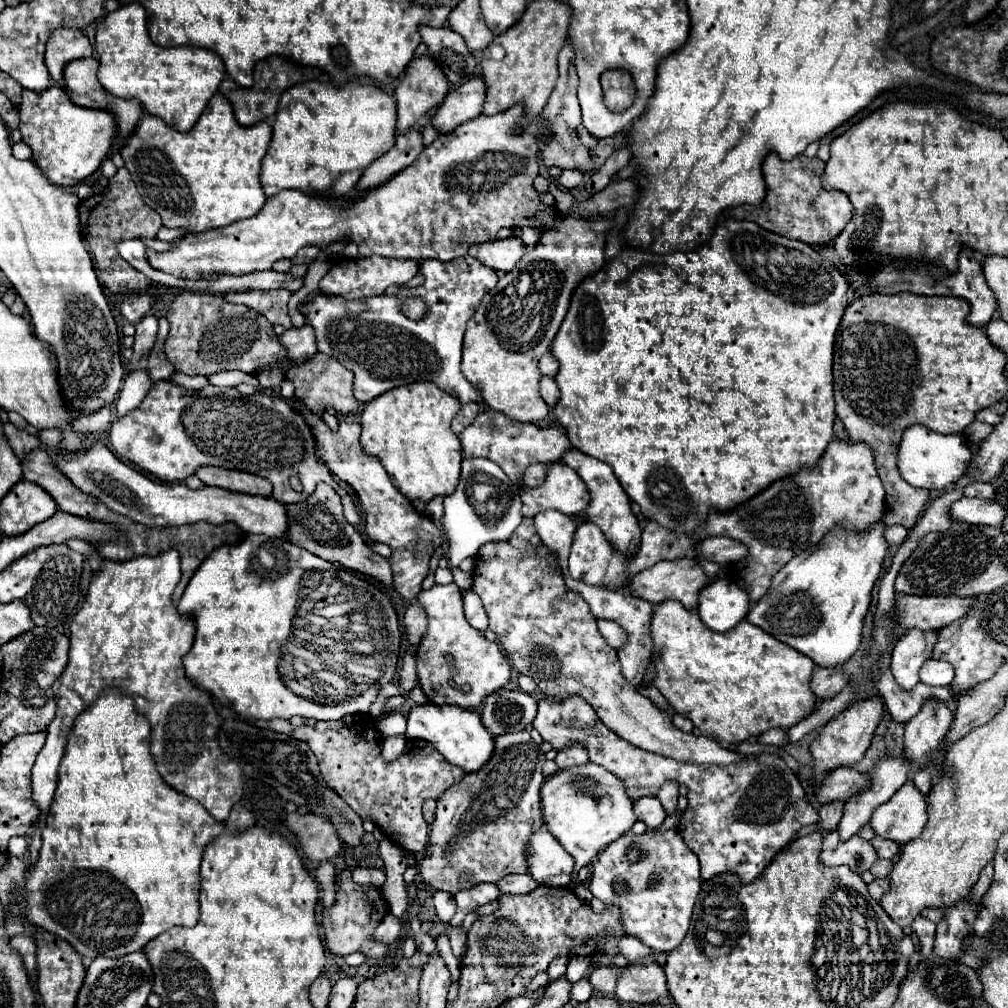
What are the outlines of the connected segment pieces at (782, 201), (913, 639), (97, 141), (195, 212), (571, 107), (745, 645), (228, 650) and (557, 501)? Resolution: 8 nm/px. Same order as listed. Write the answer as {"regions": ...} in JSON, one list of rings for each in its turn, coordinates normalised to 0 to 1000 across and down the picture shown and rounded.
{"regions":[[[[765,152],[757,162],[757,174],[761,182],[761,195],[755,203],[735,203],[729,207],[723,207],[723,215],[727,217],[739,217],[749,219],[753,225],[773,231],[777,235],[793,237],[803,243],[814,243],[822,241],[832,233],[832,229],[840,223],[846,211],[846,203],[842,195],[834,189],[818,189],[814,186],[814,174],[816,174],[816,160],[805,158],[799,154],[791,154],[787,160],[775,160],[769,152]]],[[[902,624],[888,640],[884,650],[884,666],[888,676],[896,684],[906,684],[912,678],[912,664],[920,654],[930,636],[930,626]]],[[[49,86],[43,92],[23,90],[19,130],[23,134],[23,142],[33,150],[31,160],[51,182],[59,186],[78,184],[82,178],[92,174],[104,160],[116,134],[110,112],[72,104],[61,86]]],[[[211,94],[207,108],[201,110],[193,126],[186,132],[178,132],[168,126],[162,118],[144,114],[136,124],[136,130],[126,138],[120,148],[124,166],[128,168],[132,180],[140,186],[140,195],[144,201],[160,213],[160,219],[168,227],[184,227],[186,231],[199,231],[213,225],[223,225],[231,219],[255,213],[263,201],[263,189],[257,182],[259,158],[269,140],[269,126],[259,120],[251,126],[239,126],[233,116],[229,102],[219,94]]],[[[563,43],[555,51],[555,78],[551,82],[551,88],[537,112],[543,128],[549,134],[549,140],[537,142],[535,154],[541,166],[557,166],[557,168],[578,168],[578,172],[586,172],[590,168],[590,152],[582,146],[578,146],[576,140],[572,140],[572,126],[576,124],[576,108],[572,100],[572,76],[568,70],[568,49]]],[[[658,596],[650,600],[650,612],[646,612],[646,634],[650,640],[648,680],[656,686],[670,707],[686,713],[686,717],[695,723],[697,729],[707,731],[717,741],[735,737],[745,729],[755,729],[765,721],[783,723],[799,713],[809,701],[809,689],[803,682],[809,662],[807,656],[741,616],[735,616],[725,626],[711,628],[697,620],[691,606],[678,604],[674,596]]],[[[245,531],[243,537],[237,541],[221,541],[213,549],[205,553],[193,566],[191,574],[188,576],[183,585],[182,592],[177,597],[176,606],[182,610],[191,612],[193,618],[193,636],[188,648],[182,652],[182,660],[186,670],[191,674],[195,682],[201,686],[211,688],[221,699],[227,699],[243,713],[289,713],[289,711],[303,711],[303,713],[314,713],[314,715],[326,715],[326,713],[336,713],[342,709],[352,709],[352,707],[366,707],[366,701],[370,693],[374,691],[374,686],[380,678],[388,678],[394,666],[394,656],[396,656],[396,640],[398,640],[398,626],[396,626],[396,614],[390,604],[388,594],[370,578],[366,578],[360,572],[354,572],[352,568],[332,561],[328,564],[328,559],[291,541],[289,537],[279,537],[279,535],[269,535],[265,531]]],[[[559,459],[543,461],[543,471],[535,483],[517,483],[519,513],[531,513],[537,507],[553,505],[557,509],[574,509],[584,501],[584,487],[568,465]]]]}

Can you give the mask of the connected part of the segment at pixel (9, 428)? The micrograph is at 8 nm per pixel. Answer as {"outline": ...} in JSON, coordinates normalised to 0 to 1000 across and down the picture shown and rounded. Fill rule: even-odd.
{"outline":[[[11,420],[5,422],[5,434],[7,434],[9,441],[13,443],[13,447],[15,447],[15,451],[17,451],[19,455],[27,453],[27,449],[29,449],[31,445],[39,445],[39,443],[43,443],[41,438],[39,438],[37,434],[29,432],[27,428],[19,428],[19,426],[13,424]]]}

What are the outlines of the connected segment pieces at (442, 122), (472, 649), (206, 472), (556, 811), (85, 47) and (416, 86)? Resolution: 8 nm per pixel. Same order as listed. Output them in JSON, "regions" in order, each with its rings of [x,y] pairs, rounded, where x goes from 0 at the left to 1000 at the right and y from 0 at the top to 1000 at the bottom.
{"regions":[[[[469,76],[441,96],[434,112],[430,114],[428,124],[436,134],[443,134],[453,124],[475,116],[479,100],[481,100],[481,82],[477,76]]],[[[451,578],[430,580],[426,586],[418,586],[414,598],[424,608],[424,626],[412,648],[412,666],[426,697],[471,703],[483,689],[505,678],[505,656],[501,656],[493,638],[483,636],[479,626],[463,618],[457,586]]],[[[199,463],[193,467],[193,471],[201,477],[201,481],[213,481],[235,489],[247,489],[247,491],[269,491],[269,479],[261,473],[243,469],[243,467],[231,467],[231,465],[219,465],[219,463]]],[[[588,757],[555,765],[549,771],[545,771],[537,781],[537,795],[543,822],[570,852],[564,877],[564,881],[568,883],[573,878],[570,870],[578,858],[590,854],[594,844],[598,844],[604,836],[620,828],[632,814],[628,807],[628,795],[622,791],[618,775],[614,775],[608,767]]],[[[59,27],[53,29],[49,35],[47,51],[45,51],[45,66],[49,74],[63,84],[64,63],[80,57],[90,57],[90,55],[92,55],[92,47],[80,29]]],[[[418,55],[412,57],[404,68],[402,74],[398,78],[398,84],[392,88],[392,100],[394,100],[394,132],[402,132],[406,130],[414,118],[418,114],[422,114],[426,108],[434,106],[439,96],[445,90],[445,80],[441,76],[441,72],[436,68],[436,64],[432,64],[432,59],[428,59],[428,55]]]]}

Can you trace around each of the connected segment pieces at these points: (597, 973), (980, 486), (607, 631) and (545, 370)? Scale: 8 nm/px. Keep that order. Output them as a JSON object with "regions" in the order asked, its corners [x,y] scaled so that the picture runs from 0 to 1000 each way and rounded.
{"regions":[[[[592,959],[584,971],[584,975],[588,977],[590,983],[600,985],[600,987],[608,987],[610,985],[610,971],[618,961],[612,959]]],[[[965,479],[965,481],[959,481],[957,483],[957,491],[985,495],[987,493],[987,483],[983,479]]],[[[594,616],[594,626],[608,644],[618,642],[618,638],[622,636],[622,628],[618,624],[614,624],[614,620],[610,616]]],[[[543,348],[543,350],[535,356],[535,366],[537,366],[539,372],[551,374],[551,370],[553,370],[553,358],[551,358],[551,354],[547,352],[547,348]]]]}

